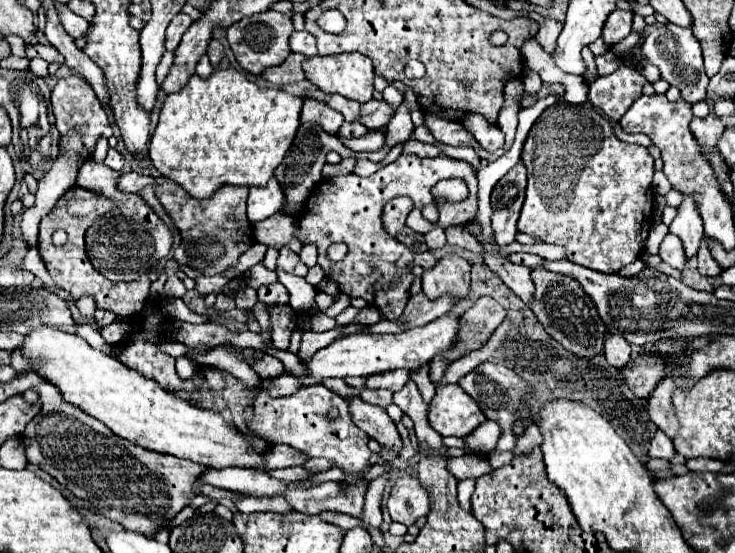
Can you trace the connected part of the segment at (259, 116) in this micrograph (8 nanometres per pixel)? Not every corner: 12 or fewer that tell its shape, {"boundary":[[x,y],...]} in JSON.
{"boundary":[[236,69],[166,97],[148,155],[190,197],[266,187],[300,97]]}

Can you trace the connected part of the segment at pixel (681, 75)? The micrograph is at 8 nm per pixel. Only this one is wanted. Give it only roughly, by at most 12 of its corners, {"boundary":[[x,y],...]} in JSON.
{"boundary":[[654,27],[642,55],[688,103],[706,99],[702,49],[690,29]]}

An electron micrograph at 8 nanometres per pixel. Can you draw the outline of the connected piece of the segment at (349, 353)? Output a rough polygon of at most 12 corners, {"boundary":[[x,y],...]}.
{"boundary":[[444,315],[400,335],[336,337],[300,361],[304,377],[262,379],[290,397],[328,377],[412,371],[454,347]]}

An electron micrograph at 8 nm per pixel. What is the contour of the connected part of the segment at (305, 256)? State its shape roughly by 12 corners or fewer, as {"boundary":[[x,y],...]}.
{"boundary":[[315,245],[302,247],[300,260],[312,268],[317,264]]}

